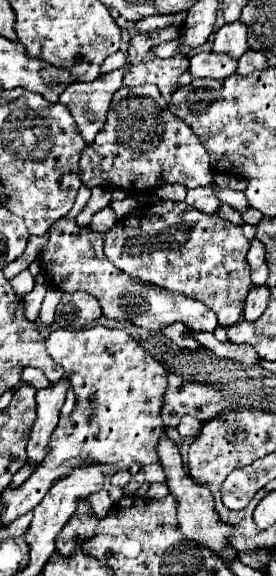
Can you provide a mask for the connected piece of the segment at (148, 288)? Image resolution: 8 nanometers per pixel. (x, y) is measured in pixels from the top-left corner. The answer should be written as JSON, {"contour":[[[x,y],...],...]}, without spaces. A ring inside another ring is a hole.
{"contour":[[[61,218],[53,223],[49,229],[49,241],[37,255],[37,259],[39,267],[45,269],[51,277],[53,287],[67,293],[85,291],[97,297],[107,319],[129,321],[135,327],[143,327],[151,333],[161,333],[163,327],[173,325],[177,321],[191,331],[215,331],[215,327],[219,325],[215,313],[211,313],[211,309],[207,309],[203,303],[187,295],[171,293],[151,283],[133,279],[127,273],[115,269],[115,265],[111,265],[111,261],[107,261],[103,253],[103,233],[95,233],[89,227],[81,227],[74,219]]]}

